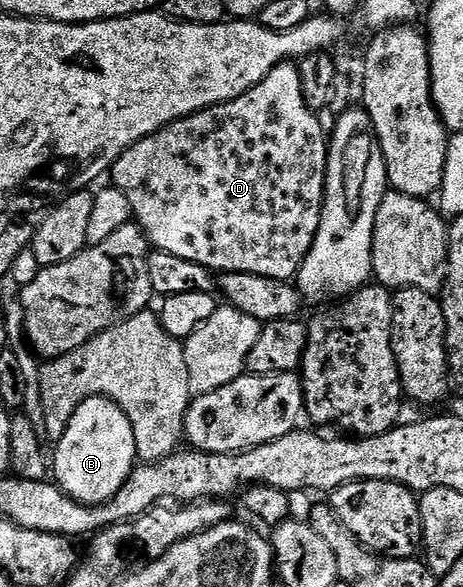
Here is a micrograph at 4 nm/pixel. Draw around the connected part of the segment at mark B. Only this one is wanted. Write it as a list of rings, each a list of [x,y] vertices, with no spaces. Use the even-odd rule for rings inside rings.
[[[91,398],[78,404],[66,432],[55,446],[56,454],[54,450],[50,458],[50,474],[55,485],[75,502],[87,506],[100,506],[110,501],[118,488],[126,484],[138,462],[134,428],[130,428],[126,412],[109,398]]]

